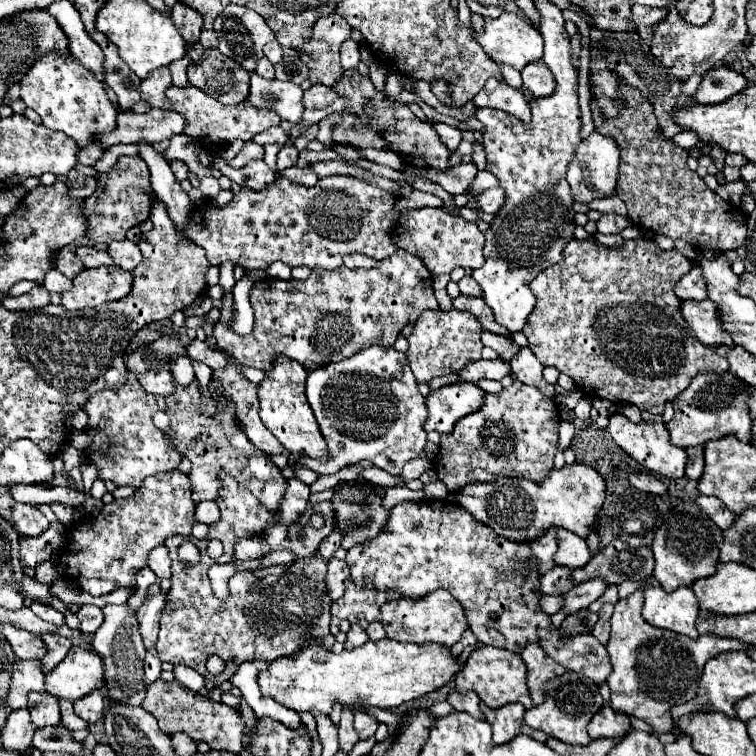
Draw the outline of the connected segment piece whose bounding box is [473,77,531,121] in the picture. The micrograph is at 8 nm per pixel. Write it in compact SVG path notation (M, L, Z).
M495 77L485 83L485 87L475 95L473 101L477 107L501 109L521 121L531 121L531 107L529 107L529 101L525 99L525 95Z

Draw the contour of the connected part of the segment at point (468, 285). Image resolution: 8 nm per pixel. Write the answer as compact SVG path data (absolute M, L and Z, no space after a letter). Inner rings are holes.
M465 275L457 285L459 285L459 289L461 289L463 295L481 295L483 293L481 287L479 287L479 283L473 277L469 277L469 275Z

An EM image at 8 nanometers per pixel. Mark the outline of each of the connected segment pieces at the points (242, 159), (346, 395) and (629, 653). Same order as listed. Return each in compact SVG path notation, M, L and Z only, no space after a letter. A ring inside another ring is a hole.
M247 141L245 147L241 149L241 153L239 153L235 159L227 161L227 165L235 167L235 169L241 169L241 167L245 167L251 159L261 159L261 157L263 157L263 147L257 145L257 143L253 143L253 141Z
M371 345L339 363L323 365L311 371L307 377L307 401L327 441L329 457L302 457L291 467L299 464L319 475L331 475L347 465L367 459L371 465L391 475L401 475L403 465L419 457L425 449L425 397L421 395L409 369L407 355L395 347Z
M641 589L615 603L615 613L611 617L611 639L607 643L613 665L613 673L607 679L607 685L611 689L611 707L625 715L647 721L657 733L669 733L673 727L669 709L683 705L695 697L703 665L719 653L743 650L744 643L738 639L711 635L699 637L697 641L689 637L681 639L671 631L663 631L643 621L641 607Z

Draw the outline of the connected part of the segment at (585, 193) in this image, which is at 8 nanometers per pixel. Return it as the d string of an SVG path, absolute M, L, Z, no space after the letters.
M597 131L583 139L577 145L575 157L571 165L567 167L567 181L571 185L571 193L577 203L591 203L595 199L611 197L615 193L615 185L618 179L619 149L617 143L609 137L599 135Z

